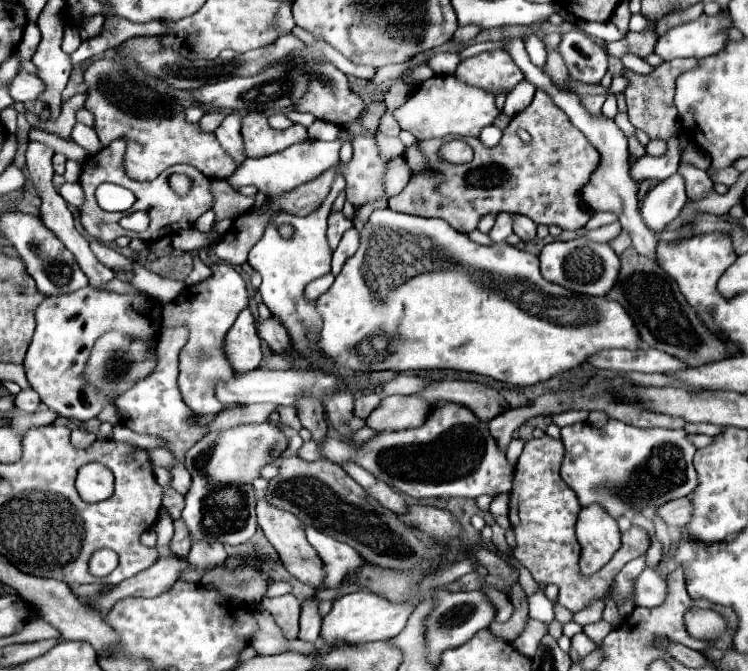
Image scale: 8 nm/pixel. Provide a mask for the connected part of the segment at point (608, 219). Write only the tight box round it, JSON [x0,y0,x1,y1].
[584,212,618,230]

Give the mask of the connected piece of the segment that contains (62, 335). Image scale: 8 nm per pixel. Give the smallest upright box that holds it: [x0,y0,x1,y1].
[24,286,162,422]

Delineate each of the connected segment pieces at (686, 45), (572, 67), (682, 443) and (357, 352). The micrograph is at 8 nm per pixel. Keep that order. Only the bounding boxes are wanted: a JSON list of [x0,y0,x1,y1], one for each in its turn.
[[654,14,732,60],[558,30,608,84],[562,420,698,518],[318,208,640,386]]

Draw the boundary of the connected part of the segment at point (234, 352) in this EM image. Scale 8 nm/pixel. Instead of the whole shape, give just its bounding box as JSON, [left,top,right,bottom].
[226,308,262,372]

